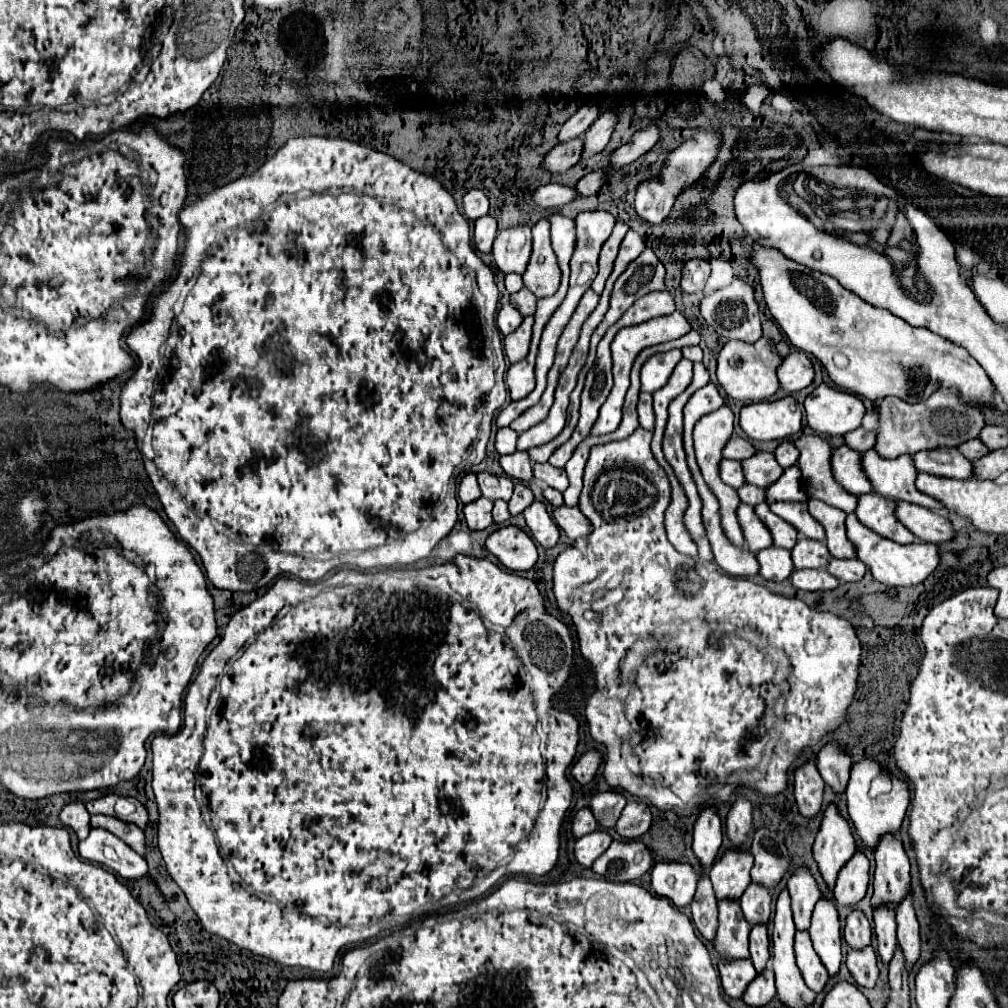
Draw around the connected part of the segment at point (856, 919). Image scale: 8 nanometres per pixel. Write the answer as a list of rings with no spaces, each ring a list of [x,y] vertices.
[[[851,910],[845,920],[843,936],[851,948],[863,948],[871,942],[871,926],[861,910]]]

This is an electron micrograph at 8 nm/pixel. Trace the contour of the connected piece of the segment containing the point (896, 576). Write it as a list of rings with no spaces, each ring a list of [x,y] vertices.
[[[853,514],[847,516],[847,538],[855,546],[857,558],[869,568],[873,578],[877,582],[885,584],[885,586],[915,586],[915,584],[921,584],[939,564],[939,554],[937,554],[935,544],[929,544],[929,542],[895,544],[893,540],[887,540],[887,538],[875,534],[875,532],[871,532],[863,524],[859,524],[859,520]]]

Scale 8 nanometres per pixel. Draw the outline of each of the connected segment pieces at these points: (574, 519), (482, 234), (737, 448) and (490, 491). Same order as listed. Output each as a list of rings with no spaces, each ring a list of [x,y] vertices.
[[[559,506],[555,508],[553,512],[553,518],[555,518],[555,524],[571,538],[571,540],[577,540],[577,538],[583,538],[583,536],[589,536],[591,534],[591,522],[587,520],[587,516],[583,516],[583,512],[573,506]]]
[[[483,216],[479,220],[475,220],[475,230],[473,230],[473,240],[477,250],[489,254],[493,240],[497,236],[497,222],[493,216]]]
[[[731,436],[729,438],[729,442],[725,444],[725,448],[723,448],[723,458],[731,458],[731,460],[745,460],[745,458],[749,458],[749,456],[753,456],[757,450],[753,448],[753,444],[751,442],[747,442],[747,440],[743,440],[743,438],[739,438],[739,436]]]
[[[479,472],[477,474],[481,494],[489,500],[509,500],[513,492],[513,480],[509,476],[495,476],[491,472]]]

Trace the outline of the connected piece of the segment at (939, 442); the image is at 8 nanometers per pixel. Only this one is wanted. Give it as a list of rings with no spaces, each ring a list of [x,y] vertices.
[[[939,390],[917,404],[887,396],[879,400],[877,416],[879,426],[875,430],[877,442],[873,448],[881,458],[897,458],[901,454],[915,454],[935,448],[953,448],[959,446],[963,440],[977,438],[981,428],[985,426],[981,410],[977,406],[961,402],[955,390]]]

